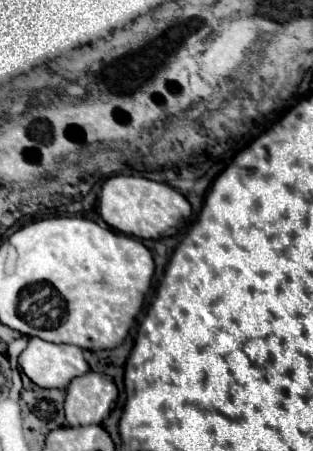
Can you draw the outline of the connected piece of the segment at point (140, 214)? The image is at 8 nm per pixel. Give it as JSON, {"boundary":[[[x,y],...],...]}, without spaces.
{"boundary":[[[115,175],[101,187],[99,213],[109,227],[125,235],[135,235],[141,239],[163,239],[175,235],[177,229],[171,227],[177,227],[179,221],[191,215],[191,205],[177,189],[169,187],[167,183],[157,183],[133,175]]]}

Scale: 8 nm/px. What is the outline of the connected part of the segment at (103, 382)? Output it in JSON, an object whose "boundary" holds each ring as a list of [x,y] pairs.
{"boundary":[[[85,373],[73,379],[65,397],[65,419],[69,427],[101,423],[111,403],[117,399],[117,387],[111,377],[101,373]]]}

